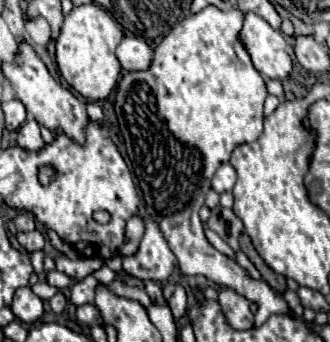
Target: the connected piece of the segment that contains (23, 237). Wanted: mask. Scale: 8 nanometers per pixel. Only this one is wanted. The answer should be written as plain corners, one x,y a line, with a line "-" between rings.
33,230
33,232
19,232
17,236
17,242
27,250
27,252
35,252
35,250
41,250
43,244
45,244
45,236
39,232
39,230

